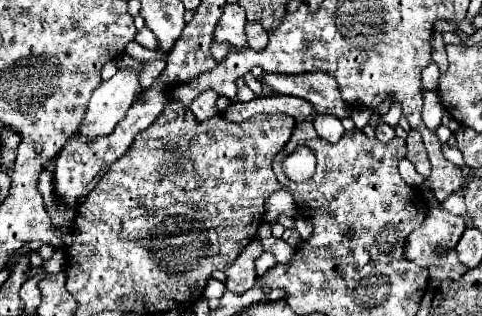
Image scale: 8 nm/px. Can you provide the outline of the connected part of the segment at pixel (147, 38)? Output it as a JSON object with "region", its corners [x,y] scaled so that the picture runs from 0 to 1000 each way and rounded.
{"region":[[[297,85],[297,92],[288,92],[288,98],[284,98],[280,130],[284,130],[288,142],[297,142],[301,155],[330,155],[330,136],[322,130],[322,111],[317,111],[305,85]]]}

